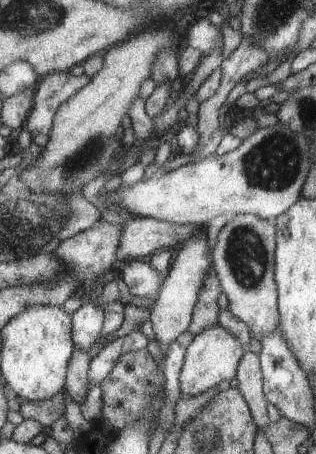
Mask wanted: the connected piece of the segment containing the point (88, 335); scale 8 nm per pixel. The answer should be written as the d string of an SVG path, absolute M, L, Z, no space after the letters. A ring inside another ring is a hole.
M92 303L81 305L72 315L71 315L71 332L72 332L72 342L75 347L81 347L86 351L90 349L98 338L102 338L103 323L105 322L104 310L98 305Z

